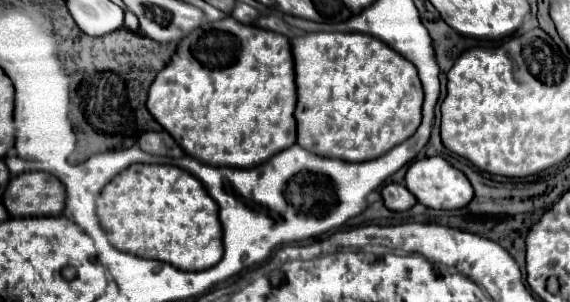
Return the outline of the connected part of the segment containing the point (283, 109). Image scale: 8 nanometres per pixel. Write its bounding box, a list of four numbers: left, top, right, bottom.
[146,16,296,168]

